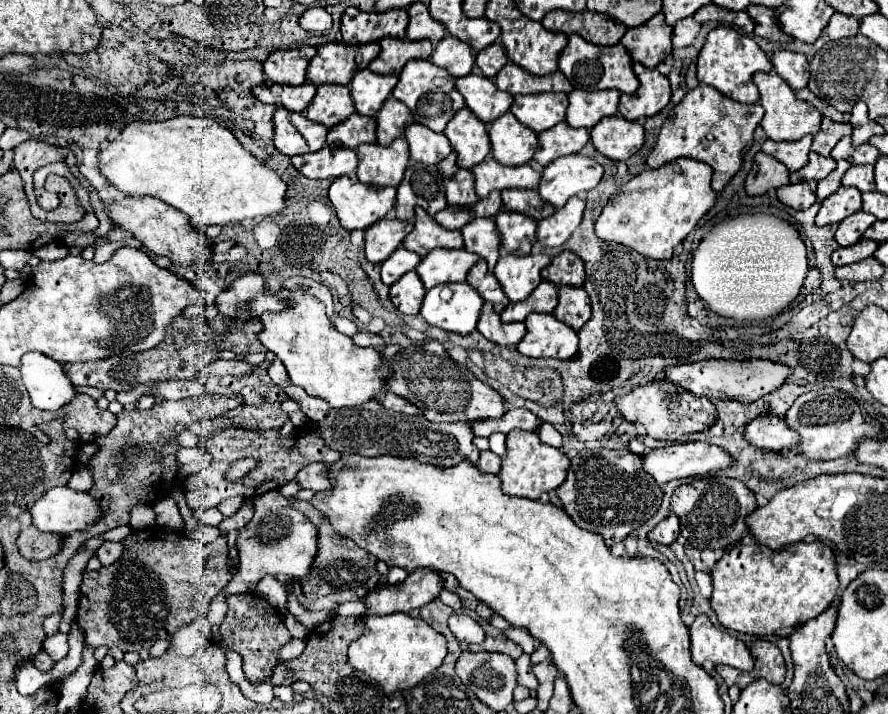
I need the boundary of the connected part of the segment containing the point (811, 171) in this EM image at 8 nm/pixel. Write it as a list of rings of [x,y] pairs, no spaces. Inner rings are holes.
[[[815,152],[809,154],[809,162],[791,174],[791,184],[799,182],[799,180],[823,180],[829,172],[833,172],[837,166],[837,162],[833,158],[823,158]]]

